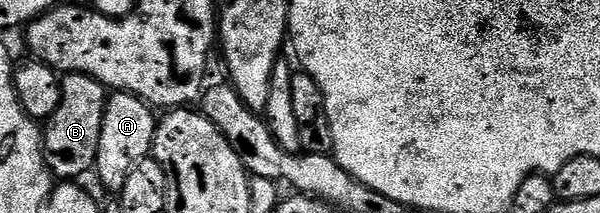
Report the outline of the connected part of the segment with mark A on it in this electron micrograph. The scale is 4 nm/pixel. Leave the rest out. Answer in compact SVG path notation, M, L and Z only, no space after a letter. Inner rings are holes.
M128 91L108 94L105 117L101 121L101 145L97 145L93 168L94 174L99 174L99 183L105 190L112 193L122 191L131 170L152 154L156 126L157 115L151 104L130 95Z

